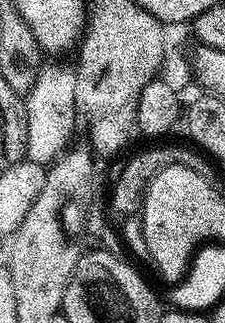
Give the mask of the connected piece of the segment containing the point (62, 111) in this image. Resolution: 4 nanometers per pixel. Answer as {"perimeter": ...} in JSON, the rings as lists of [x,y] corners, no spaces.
{"perimeter":[[[44,66],[30,93],[25,96],[27,104],[27,153],[32,163],[50,165],[68,150],[71,134],[77,124],[75,109],[75,77],[70,70]]]}

